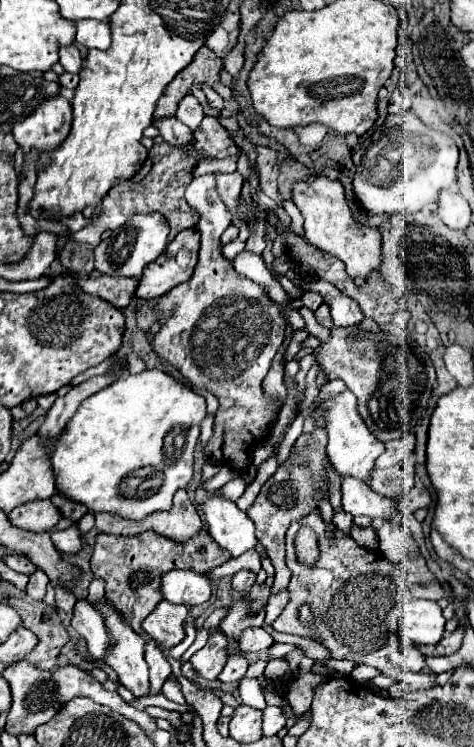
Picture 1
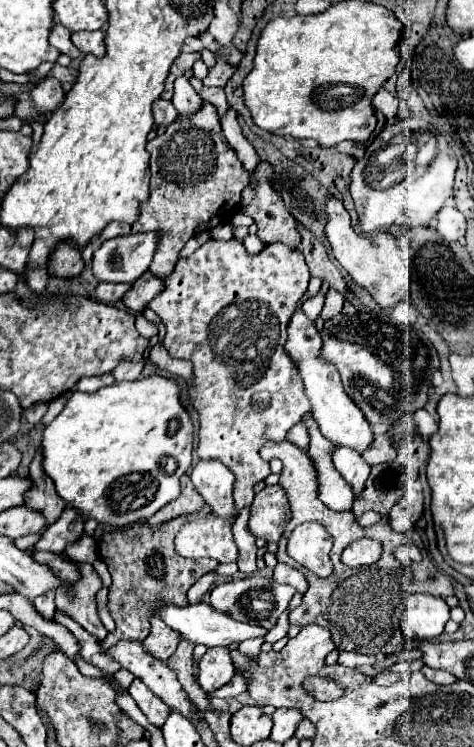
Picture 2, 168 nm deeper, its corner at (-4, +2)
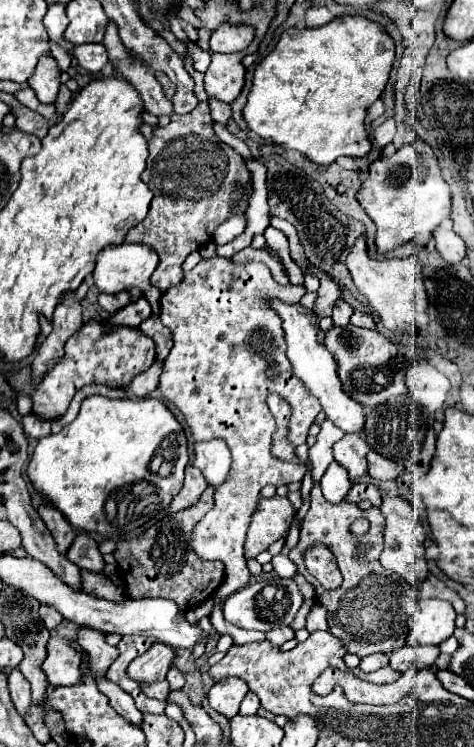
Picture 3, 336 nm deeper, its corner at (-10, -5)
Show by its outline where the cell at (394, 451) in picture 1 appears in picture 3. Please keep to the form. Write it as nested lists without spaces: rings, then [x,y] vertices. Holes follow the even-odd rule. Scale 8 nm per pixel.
[[[374,449],[368,451],[366,455],[368,459],[368,473],[372,479],[380,479],[380,481],[388,481],[388,479],[396,479],[402,473],[402,465],[382,457],[380,453],[376,453]]]

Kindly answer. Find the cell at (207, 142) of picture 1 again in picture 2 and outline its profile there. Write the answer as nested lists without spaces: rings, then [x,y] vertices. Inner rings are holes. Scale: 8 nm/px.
[[[202,102],[200,110],[190,114],[190,118],[178,116],[164,134],[148,142],[146,150],[150,152],[152,172],[148,202],[140,206],[140,216],[134,224],[114,222],[102,230],[100,238],[108,240],[112,236],[158,232],[158,250],[150,274],[168,278],[174,272],[180,250],[192,236],[228,222],[250,180],[236,152],[226,142],[216,108],[210,102]]]

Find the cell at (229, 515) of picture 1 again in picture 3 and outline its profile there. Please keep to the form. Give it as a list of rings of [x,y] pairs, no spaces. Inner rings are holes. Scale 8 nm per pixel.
[[[214,439],[208,443],[194,445],[194,467],[198,467],[204,473],[208,487],[218,489],[228,479],[230,465],[232,465],[232,457],[224,441]]]

